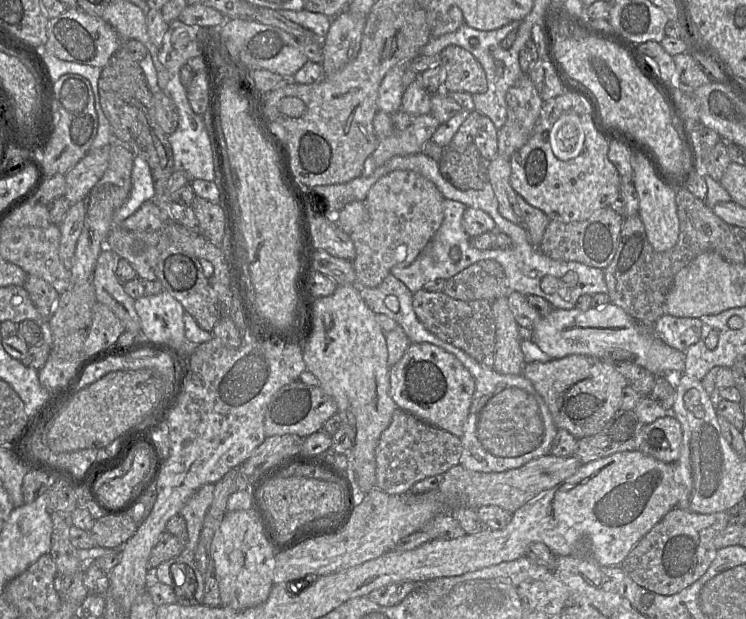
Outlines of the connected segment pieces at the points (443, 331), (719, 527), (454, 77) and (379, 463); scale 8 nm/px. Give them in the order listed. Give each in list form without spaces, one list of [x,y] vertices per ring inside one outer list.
[[[425,289],[413,294],[412,305],[421,323],[435,336],[467,353],[479,363],[493,367],[495,359],[495,321],[491,302],[487,300],[462,301],[441,292]]]
[[[674,508],[631,550],[622,567],[639,586],[664,596],[679,593],[709,568],[716,557],[716,537],[729,525],[727,512],[699,514]]]
[[[449,45],[439,54],[444,67],[443,91],[484,93],[488,83],[485,70],[475,56],[458,45]]]
[[[397,408],[389,426],[381,434],[375,450],[376,487],[391,495],[408,493],[418,481],[444,474],[460,464],[461,454],[462,442],[459,437]]]

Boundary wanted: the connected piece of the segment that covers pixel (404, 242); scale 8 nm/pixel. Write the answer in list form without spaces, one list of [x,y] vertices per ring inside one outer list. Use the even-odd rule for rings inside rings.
[[[411,170],[391,171],[370,188],[364,200],[367,220],[357,225],[350,233],[356,251],[352,265],[358,286],[377,287],[393,267],[406,267],[416,259],[442,224],[444,198],[431,180]]]

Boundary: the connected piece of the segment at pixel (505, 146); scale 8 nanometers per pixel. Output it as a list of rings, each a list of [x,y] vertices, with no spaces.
[[[528,74],[511,86],[505,96],[507,118],[498,130],[498,155],[510,158],[529,140],[540,115],[543,99]]]

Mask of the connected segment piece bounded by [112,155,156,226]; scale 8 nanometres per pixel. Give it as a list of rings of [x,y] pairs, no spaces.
[[[136,155],[131,173],[132,186],[127,201],[113,214],[113,226],[120,225],[125,219],[136,212],[146,201],[156,196],[152,171],[147,161]]]

